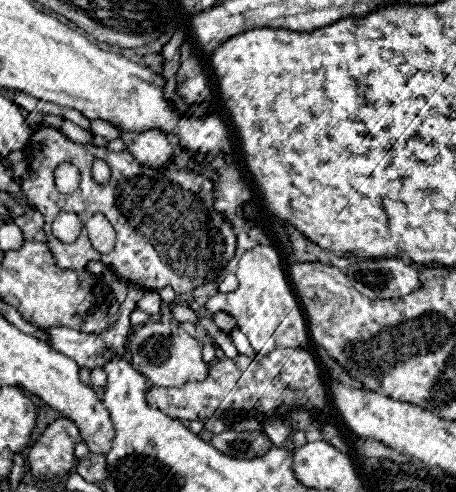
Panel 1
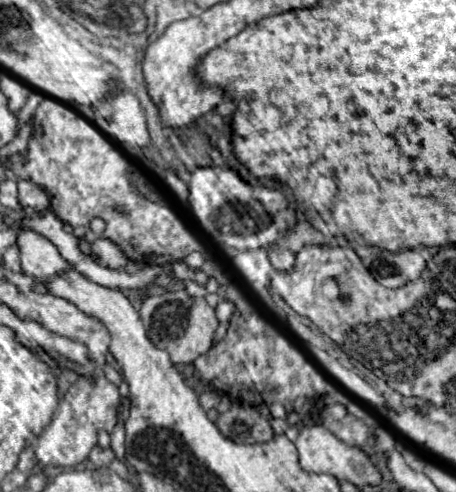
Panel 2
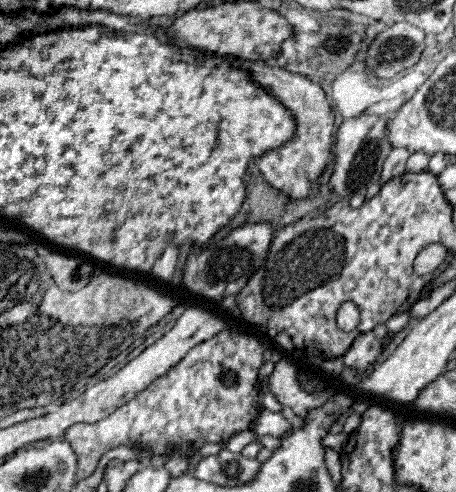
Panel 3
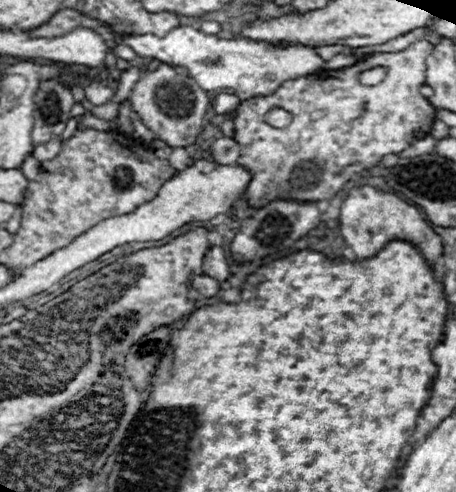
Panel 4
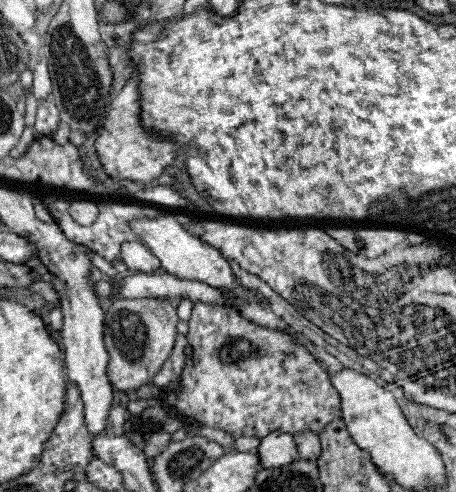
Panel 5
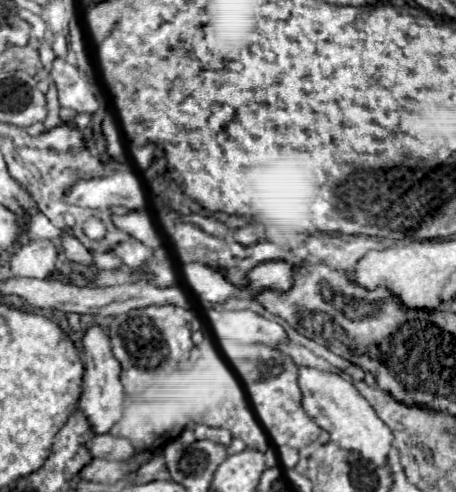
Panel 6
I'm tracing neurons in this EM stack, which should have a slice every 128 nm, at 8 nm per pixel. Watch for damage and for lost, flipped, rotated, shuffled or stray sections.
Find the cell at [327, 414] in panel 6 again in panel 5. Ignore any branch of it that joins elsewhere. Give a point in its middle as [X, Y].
[374, 417]

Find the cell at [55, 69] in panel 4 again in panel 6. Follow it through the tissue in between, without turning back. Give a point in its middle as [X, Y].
[237, 477]

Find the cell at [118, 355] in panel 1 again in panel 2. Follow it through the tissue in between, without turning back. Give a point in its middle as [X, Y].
[11, 289]

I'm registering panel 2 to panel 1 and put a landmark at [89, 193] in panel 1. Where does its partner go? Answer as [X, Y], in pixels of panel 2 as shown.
[104, 171]

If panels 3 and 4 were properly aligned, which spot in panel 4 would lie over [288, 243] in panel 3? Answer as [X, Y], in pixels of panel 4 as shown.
[307, 201]

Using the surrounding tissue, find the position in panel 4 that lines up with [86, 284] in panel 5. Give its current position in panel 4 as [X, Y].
[236, 78]

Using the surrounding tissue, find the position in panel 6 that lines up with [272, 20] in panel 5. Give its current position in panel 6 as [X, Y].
[265, 13]

